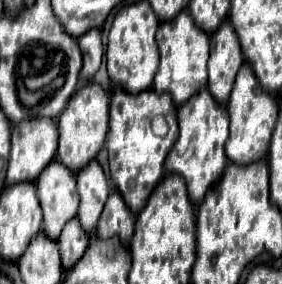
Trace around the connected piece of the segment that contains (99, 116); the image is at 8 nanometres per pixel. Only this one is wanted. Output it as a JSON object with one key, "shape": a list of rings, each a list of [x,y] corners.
{"shape":[[[95,82],[79,88],[71,96],[71,102],[67,102],[67,108],[63,110],[63,114],[57,118],[59,150],[55,158],[63,162],[69,170],[79,172],[87,162],[95,160],[97,152],[103,148],[105,136],[107,136],[107,122],[109,122],[109,98],[105,90]]]}

